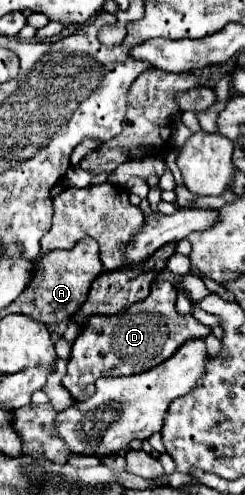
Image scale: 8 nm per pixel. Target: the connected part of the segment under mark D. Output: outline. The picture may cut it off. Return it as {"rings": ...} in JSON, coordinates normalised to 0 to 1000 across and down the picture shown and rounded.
{"rings":[[[629,568],[596,604],[514,620],[473,636],[359,640],[327,677],[294,693],[278,749],[253,762],[253,778],[310,810],[351,810],[392,790],[392,766],[588,754],[694,725],[759,689],[833,685],[857,673],[865,665],[808,653],[784,636],[735,636],[718,628],[718,588],[702,572]]]}

